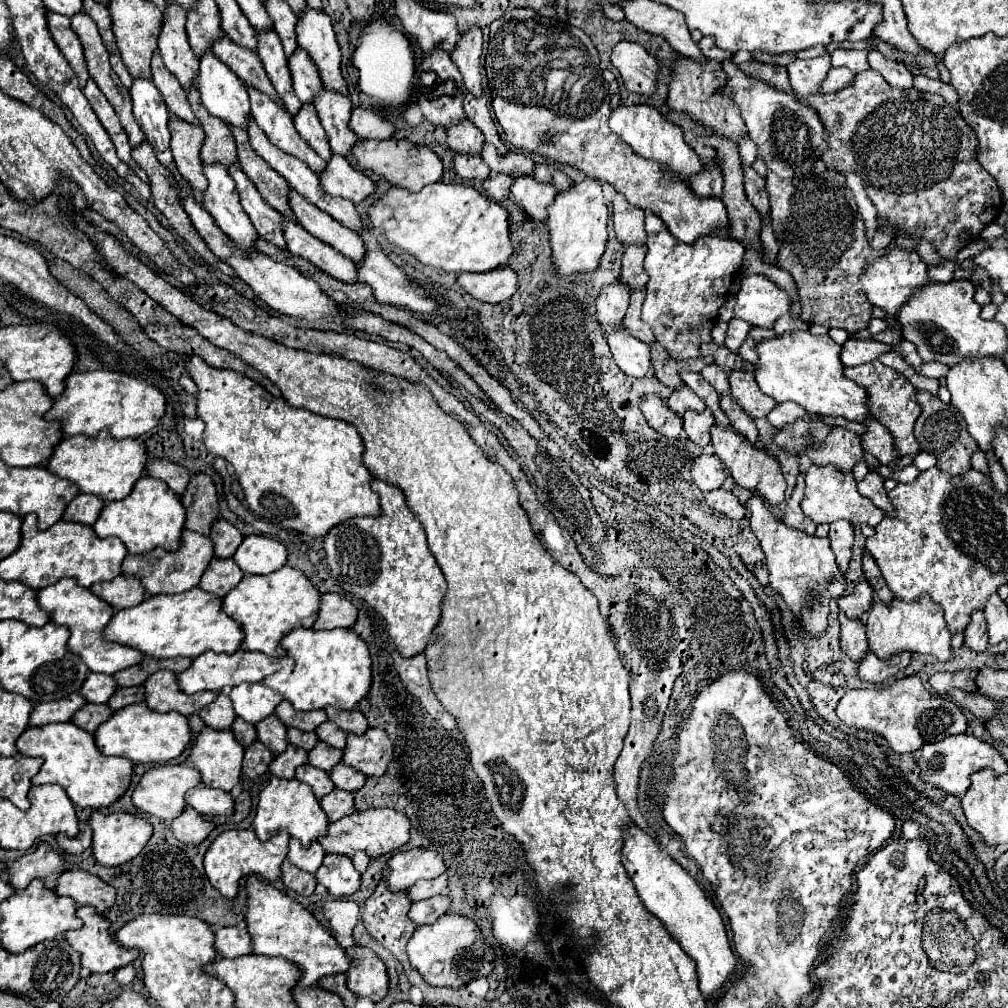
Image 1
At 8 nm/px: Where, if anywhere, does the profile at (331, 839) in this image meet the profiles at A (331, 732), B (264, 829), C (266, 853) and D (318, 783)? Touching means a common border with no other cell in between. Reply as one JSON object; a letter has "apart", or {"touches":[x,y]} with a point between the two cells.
{"A":"apart","B":{"touches":[326,831]},"C":"apart","D":"apart"}

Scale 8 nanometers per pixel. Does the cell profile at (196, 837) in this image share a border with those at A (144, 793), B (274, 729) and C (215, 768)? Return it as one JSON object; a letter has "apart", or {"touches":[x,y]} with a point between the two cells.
{"A":{"touches":[179,814]},"B":"apart","C":"apart"}

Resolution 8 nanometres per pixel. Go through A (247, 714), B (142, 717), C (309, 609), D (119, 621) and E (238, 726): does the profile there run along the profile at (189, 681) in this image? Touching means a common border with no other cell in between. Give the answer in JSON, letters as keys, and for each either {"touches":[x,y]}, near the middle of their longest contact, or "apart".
{"A":{"touches":[244,683]},"B":"apart","C":{"touches":[259,652]},"D":{"touches":[216,652]},"E":"apart"}

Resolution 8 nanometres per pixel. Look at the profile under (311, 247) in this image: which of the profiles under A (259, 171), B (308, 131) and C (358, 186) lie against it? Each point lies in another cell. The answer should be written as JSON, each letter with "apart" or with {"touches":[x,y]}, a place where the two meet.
{"A":{"touches":[287,216]},"B":"apart","C":"apart"}

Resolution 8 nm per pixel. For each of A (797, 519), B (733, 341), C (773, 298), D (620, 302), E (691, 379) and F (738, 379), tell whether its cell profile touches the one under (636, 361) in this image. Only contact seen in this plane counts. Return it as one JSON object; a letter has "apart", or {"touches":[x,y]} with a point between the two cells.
{"A":"apart","B":"apart","C":"apart","D":{"touches":[613,328]},"E":"apart","F":"apart"}

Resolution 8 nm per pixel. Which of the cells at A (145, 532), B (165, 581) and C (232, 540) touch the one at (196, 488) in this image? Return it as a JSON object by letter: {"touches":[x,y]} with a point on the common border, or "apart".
{"A":{"touches":[184,511]},"B":{"touches":[196,532]},"C":{"touches":[211,525]}}

